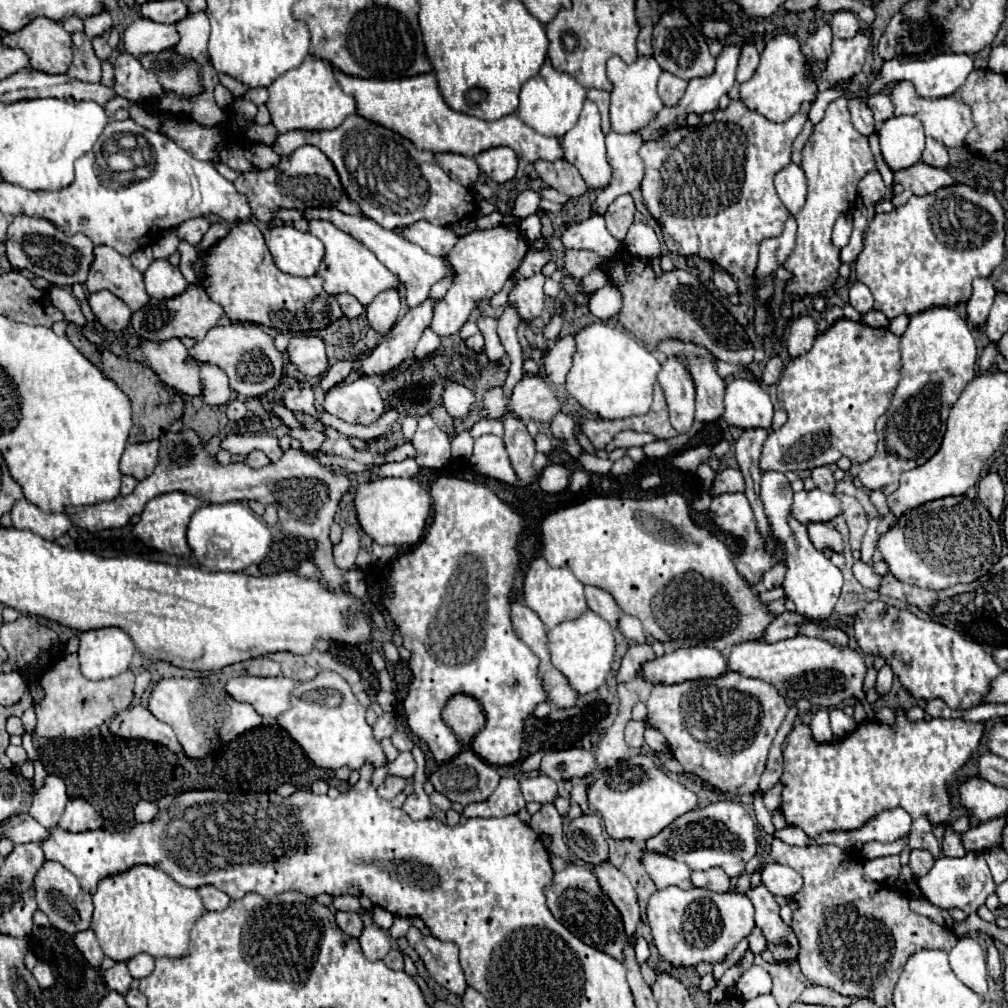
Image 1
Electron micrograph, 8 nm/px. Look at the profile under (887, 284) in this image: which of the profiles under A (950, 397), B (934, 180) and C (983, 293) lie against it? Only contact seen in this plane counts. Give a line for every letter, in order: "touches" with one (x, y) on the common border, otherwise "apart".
A: touches (931, 308)
B: touches (927, 194)
C: touches (971, 286)

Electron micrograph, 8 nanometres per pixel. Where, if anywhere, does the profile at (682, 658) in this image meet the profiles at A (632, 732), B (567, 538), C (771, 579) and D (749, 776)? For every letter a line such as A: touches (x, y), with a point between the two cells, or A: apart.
A: apart
B: touches (703, 645)
C: apart
D: touches (690, 679)

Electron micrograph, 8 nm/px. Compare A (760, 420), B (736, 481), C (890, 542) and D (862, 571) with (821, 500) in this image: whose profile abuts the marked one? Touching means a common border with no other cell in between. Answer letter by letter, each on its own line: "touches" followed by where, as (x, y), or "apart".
A: apart
B: apart
C: apart
D: apart

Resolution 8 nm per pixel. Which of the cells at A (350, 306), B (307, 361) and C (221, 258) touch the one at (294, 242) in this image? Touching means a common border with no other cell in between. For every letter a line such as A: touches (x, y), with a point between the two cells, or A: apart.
A: apart
B: apart
C: touches (278, 267)

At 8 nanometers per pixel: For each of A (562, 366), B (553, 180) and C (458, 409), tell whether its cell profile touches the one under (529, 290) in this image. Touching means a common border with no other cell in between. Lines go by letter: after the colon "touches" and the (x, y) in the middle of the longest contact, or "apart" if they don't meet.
A: apart
B: apart
C: apart

